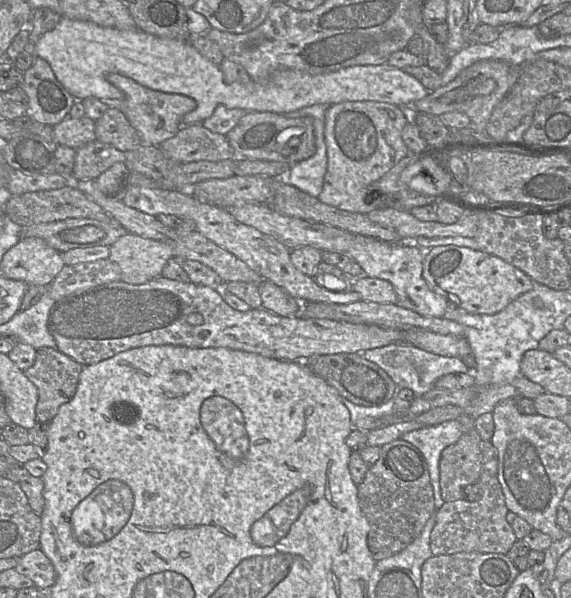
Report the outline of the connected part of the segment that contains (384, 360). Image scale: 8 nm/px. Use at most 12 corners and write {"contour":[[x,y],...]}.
{"contour":[[407,344],[361,352],[400,389],[421,396],[442,376],[471,371],[460,358]]}

